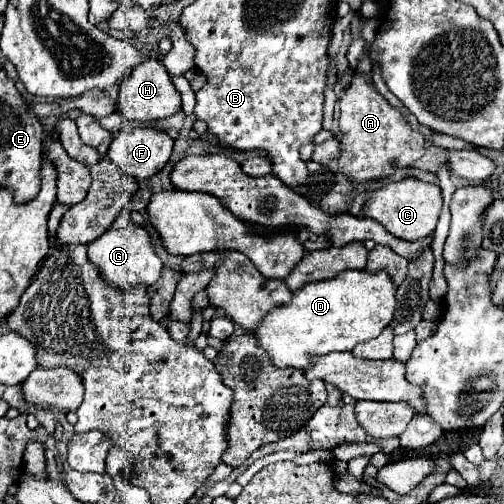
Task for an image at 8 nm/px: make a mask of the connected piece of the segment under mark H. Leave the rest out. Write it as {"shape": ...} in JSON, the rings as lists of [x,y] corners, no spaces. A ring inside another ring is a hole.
{"shape":[[[146,59],[144,63],[136,65],[132,73],[119,84],[117,108],[128,121],[154,121],[166,119],[180,111],[180,93],[174,87],[166,67],[158,59]]]}

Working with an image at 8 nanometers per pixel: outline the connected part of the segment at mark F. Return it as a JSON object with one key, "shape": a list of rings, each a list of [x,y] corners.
{"shape":[[[138,127],[114,135],[108,157],[134,179],[156,175],[170,159],[174,139],[154,127]]]}

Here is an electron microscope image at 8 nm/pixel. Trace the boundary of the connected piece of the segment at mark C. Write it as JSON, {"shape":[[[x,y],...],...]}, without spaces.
{"shape":[[[406,177],[402,181],[388,183],[382,189],[376,189],[364,205],[364,215],[382,223],[394,237],[400,237],[404,241],[420,241],[434,233],[442,203],[442,189],[438,185],[420,181],[416,177]]]}

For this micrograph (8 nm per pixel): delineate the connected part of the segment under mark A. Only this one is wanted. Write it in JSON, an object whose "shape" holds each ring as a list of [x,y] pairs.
{"shape":[[[354,77],[352,85],[340,97],[340,133],[342,153],[338,157],[338,169],[354,185],[386,179],[398,169],[414,165],[426,151],[424,137],[362,77]]]}

